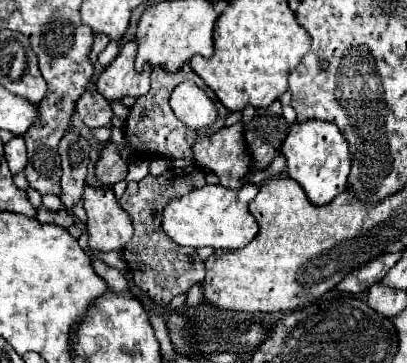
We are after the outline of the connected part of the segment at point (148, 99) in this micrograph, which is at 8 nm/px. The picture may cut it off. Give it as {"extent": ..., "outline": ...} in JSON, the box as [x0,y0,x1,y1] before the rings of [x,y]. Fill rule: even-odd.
{"extent":[124,62,208,160],"outline":[[[186,62],[186,66],[182,66],[182,70],[176,70],[176,74],[170,74],[168,70],[158,70],[152,68],[152,88],[148,94],[140,96],[136,100],[136,104],[130,108],[130,114],[126,118],[126,124],[124,124],[124,142],[126,142],[126,148],[132,152],[132,156],[138,156],[138,158],[166,158],[166,160],[178,160],[178,158],[184,158],[184,160],[194,160],[194,154],[192,154],[192,144],[198,136],[204,136],[202,132],[194,132],[190,128],[186,128],[182,122],[178,122],[178,118],[174,116],[170,104],[168,104],[168,98],[174,90],[176,84],[184,82],[184,80],[192,80],[198,88],[202,88],[206,94],[208,94],[208,86],[198,78],[198,74],[190,68],[190,64]],[[146,114],[144,120],[140,120],[140,116]]]}

